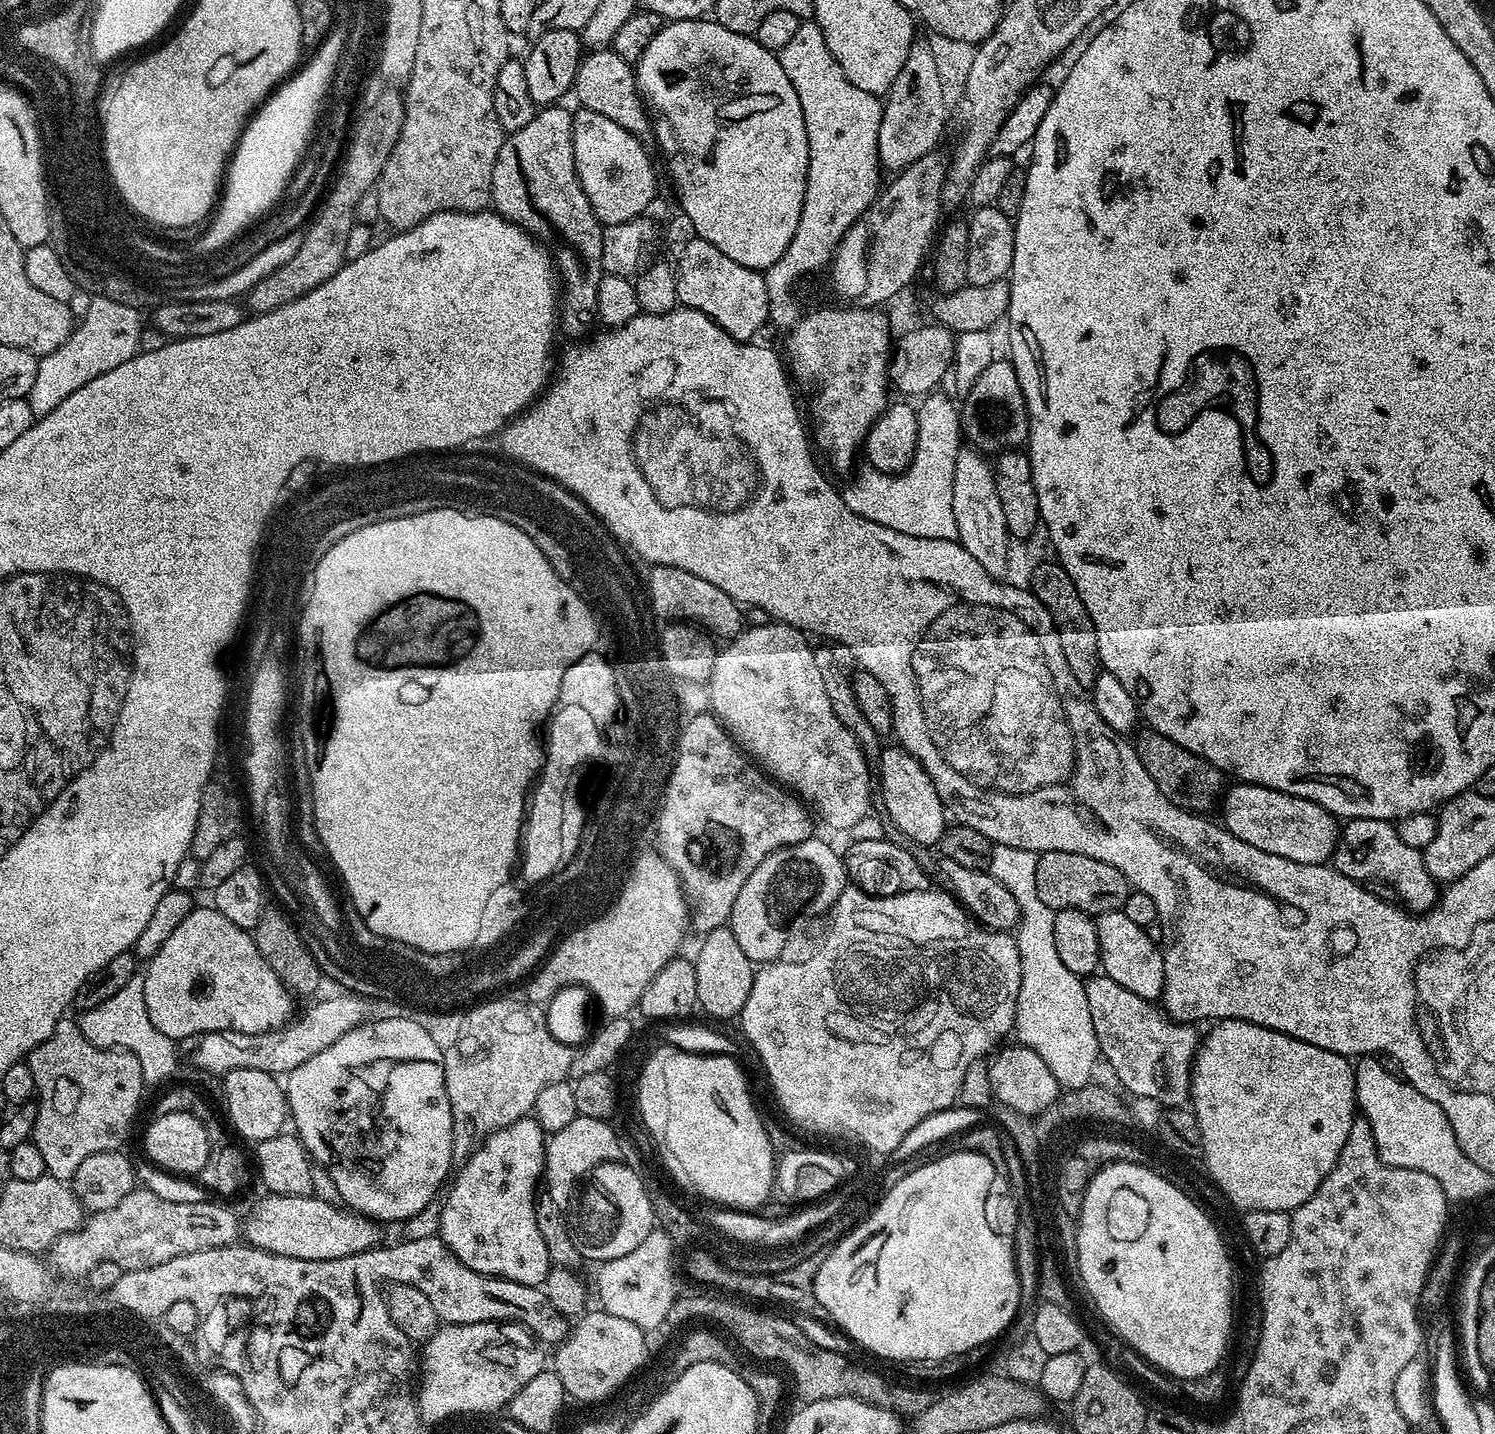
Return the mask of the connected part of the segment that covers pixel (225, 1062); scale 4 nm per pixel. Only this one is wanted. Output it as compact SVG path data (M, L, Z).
M334 1000L334 1002L328 1001L328 1004L319 1004L315 1001L301 1016L300 1022L289 1021L283 1029L273 1029L267 1033L266 1038L257 1039L255 1042L245 1042L226 1032L199 1032L193 1036L185 1036L179 1041L178 1048L183 1059L185 1056L194 1067L201 1068L202 1071L209 1072L216 1078L223 1078L230 1070L247 1068L257 1068L263 1073L284 1076L300 1066L302 1062L309 1061L315 1054L321 1053L342 1034L356 1028L362 1023L360 1016L362 1016L362 1006L358 1002Z

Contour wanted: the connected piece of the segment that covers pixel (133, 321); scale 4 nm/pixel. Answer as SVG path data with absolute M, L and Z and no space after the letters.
M95 295L88 312L73 329L70 339L58 350L39 359L35 385L28 395L33 417L37 419L44 417L61 405L70 394L74 394L74 391L137 355L142 346L140 316L137 308Z

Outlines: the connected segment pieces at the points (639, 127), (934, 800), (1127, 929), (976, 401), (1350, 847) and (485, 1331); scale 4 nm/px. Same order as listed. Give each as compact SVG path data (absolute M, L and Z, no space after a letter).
M592 50L581 59L580 69L576 71L574 96L580 99L580 108L589 108L598 114L606 114L610 122L618 122L618 126L630 130L635 136L644 138L649 135L650 116L641 93L637 91L633 65L622 59L617 52Z
M899 746L888 748L880 756L880 780L878 776L878 796L884 799L887 819L896 823L896 828L904 836L909 836L916 844L939 845L946 827L946 809L940 800L934 782L926 770Z
M1123 910L1095 917L1103 975L1114 978L1118 986L1126 986L1144 1000L1159 1001L1164 995L1164 953L1153 944L1145 929L1138 927Z
M995 358L962 400L960 408L962 436L971 447L984 454L1020 450L1028 443L1028 407L1011 359Z
M1374 818L1349 819L1343 825L1340 842L1334 853L1334 864L1343 876L1351 880L1388 883L1404 899L1403 907L1409 913L1429 912L1438 903L1438 882L1426 870L1423 851L1414 846L1406 846L1406 842L1398 838L1395 823Z
M483 1320L480 1324L444 1324L437 1327L425 1360L423 1405L438 1417L444 1416L444 1413L465 1409L483 1409L492 1406L507 1409L514 1394L518 1394L518 1390L522 1390L522 1386L526 1386L530 1378L545 1371L543 1351L545 1352L545 1349L541 1347L536 1337L524 1325L515 1322Z

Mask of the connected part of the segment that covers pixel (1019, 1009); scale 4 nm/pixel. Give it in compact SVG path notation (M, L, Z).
M995 845L992 853L992 861L987 866L987 871L1002 884L1006 889L1010 890L1010 894L1014 896L1014 900L1018 904L1020 911L1019 923L1014 928L1014 939L1016 942L1016 949L1020 955L1020 989L1018 990L1018 1002L1016 1003L1016 1022L1014 1025L1014 1036L1017 1036L1019 1043L1023 1047L1034 1050L1034 1054L1038 1054L1038 1058L1042 1058L1042 1062L1046 1062L1046 1066L1050 1066L1050 1074L1054 1074L1055 1080L1063 1089L1076 1090L1089 1085L1091 1081L1092 1071L1096 1068L1096 1060L1101 1059L1100 1043L1094 1034L1094 1022L1090 1022L1090 1005L1086 1003L1086 990L1084 989L1084 980L1076 976L1070 970L1066 970L1066 965L1063 964L1062 958L1058 958L1058 950L1054 946L1054 909L1046 906L1046 902L1042 902L1042 898L1038 895L1038 878L1036 877L1036 857L1037 853L1030 850L1018 850L1018 846L1002 846Z

